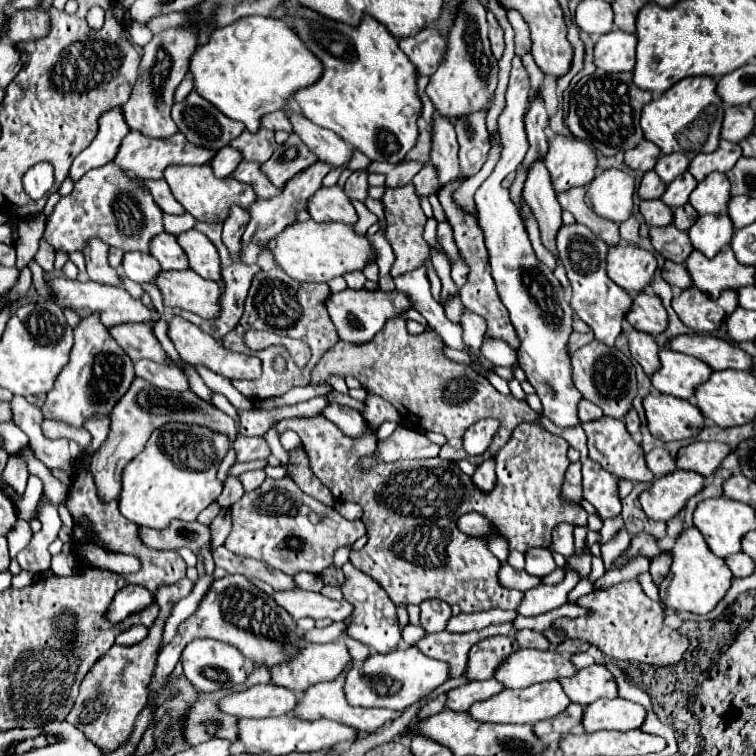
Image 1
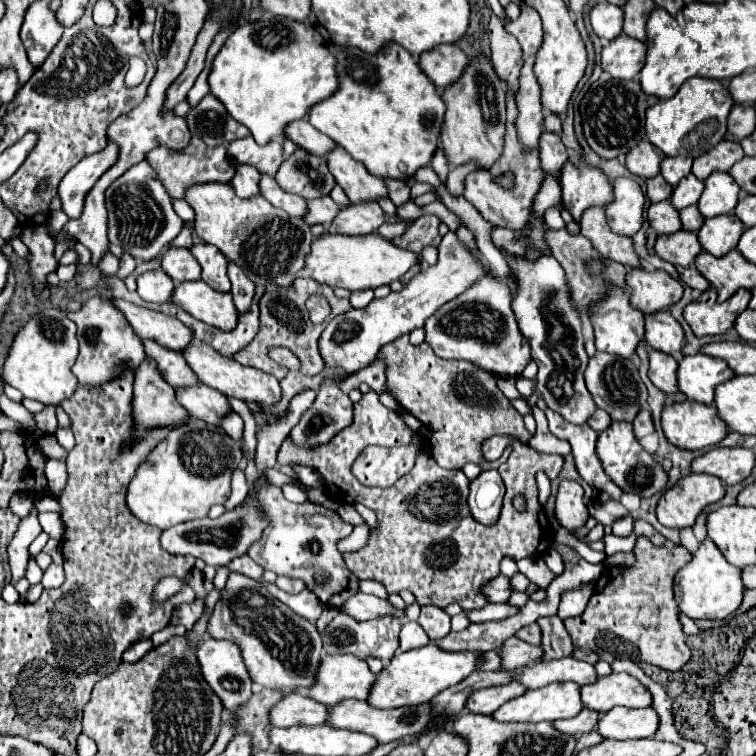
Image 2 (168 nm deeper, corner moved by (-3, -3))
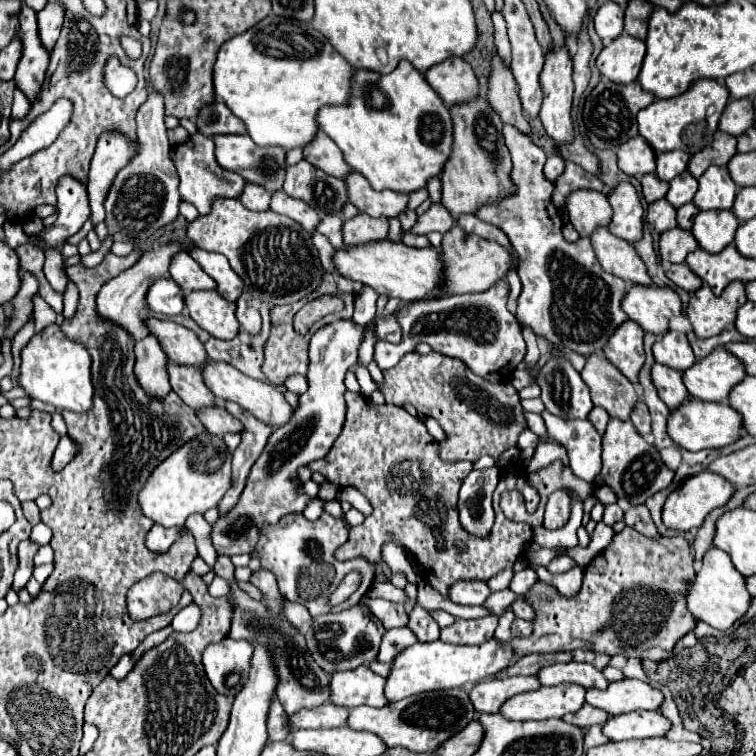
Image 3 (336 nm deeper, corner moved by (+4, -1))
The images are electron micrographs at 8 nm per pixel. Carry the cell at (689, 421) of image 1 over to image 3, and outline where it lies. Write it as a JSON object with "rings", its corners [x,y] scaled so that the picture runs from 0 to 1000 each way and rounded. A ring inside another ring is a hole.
{"rings":[[[907,529],[897,542],[884,553],[884,574],[886,579],[907,593],[907,595],[934,595],[934,593],[958,593],[971,587],[981,577],[981,553],[979,545],[966,540],[963,532],[929,532],[929,529]]]}

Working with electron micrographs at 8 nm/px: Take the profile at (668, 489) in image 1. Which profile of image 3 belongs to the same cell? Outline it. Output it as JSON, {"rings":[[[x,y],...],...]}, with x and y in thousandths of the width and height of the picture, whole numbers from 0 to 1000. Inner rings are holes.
{"rings":[[[931,622],[926,627],[913,630],[897,648],[892,648],[876,675],[876,688],[884,698],[889,701],[899,701],[899,704],[910,704],[910,701],[923,701],[931,690],[931,685],[952,669],[960,669],[963,661],[968,659],[968,653],[974,651],[974,646],[960,638],[960,632],[955,632],[952,627],[944,627],[939,622]]]}

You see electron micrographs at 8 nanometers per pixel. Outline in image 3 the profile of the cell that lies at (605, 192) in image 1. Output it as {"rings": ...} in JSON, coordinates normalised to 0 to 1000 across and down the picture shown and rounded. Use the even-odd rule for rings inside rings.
{"rings":[[[823,241],[812,251],[807,251],[804,265],[812,278],[804,304],[812,312],[817,312],[833,323],[844,320],[849,315],[849,302],[852,302],[852,296],[849,296],[852,278],[849,278],[847,262],[841,257],[841,249],[833,241]]]}

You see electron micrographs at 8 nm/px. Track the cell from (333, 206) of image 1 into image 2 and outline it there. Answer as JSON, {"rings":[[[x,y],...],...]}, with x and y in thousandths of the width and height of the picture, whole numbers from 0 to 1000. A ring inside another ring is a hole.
{"rings":[[[459,270],[443,286],[443,294],[435,296],[435,307],[448,310],[485,310],[499,307],[507,296],[507,278],[501,270]]]}

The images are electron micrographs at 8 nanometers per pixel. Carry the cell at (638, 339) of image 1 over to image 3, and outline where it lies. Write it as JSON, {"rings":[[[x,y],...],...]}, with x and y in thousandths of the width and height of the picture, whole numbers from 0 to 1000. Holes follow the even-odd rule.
{"rings":[[[865,481],[862,503],[865,503],[865,511],[870,516],[870,524],[881,532],[881,537],[886,542],[894,542],[902,532],[910,529],[910,516],[902,505],[899,492],[894,492],[884,484],[876,484],[876,481]]]}

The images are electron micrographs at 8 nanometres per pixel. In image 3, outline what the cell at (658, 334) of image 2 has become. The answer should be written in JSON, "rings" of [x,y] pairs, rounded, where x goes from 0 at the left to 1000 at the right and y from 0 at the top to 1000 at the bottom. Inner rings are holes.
{"rings":[[[892,437],[873,444],[862,463],[865,463],[865,474],[870,481],[878,481],[899,492],[910,489],[921,479],[921,471],[907,450],[907,442],[899,442]]]}

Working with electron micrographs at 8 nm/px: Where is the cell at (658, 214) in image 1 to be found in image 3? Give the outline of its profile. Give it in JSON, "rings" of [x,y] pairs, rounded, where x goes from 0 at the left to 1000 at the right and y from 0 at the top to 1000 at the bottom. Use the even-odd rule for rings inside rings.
{"rings":[[[870,265],[857,272],[854,294],[865,299],[868,307],[881,307],[894,299],[894,275],[884,265]]]}

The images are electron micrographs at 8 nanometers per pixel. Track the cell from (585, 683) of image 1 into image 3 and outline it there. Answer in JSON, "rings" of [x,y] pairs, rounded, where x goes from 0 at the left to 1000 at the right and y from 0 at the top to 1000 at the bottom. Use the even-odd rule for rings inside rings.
{"rings":[[[823,899],[810,902],[804,913],[780,910],[775,915],[775,929],[802,939],[804,944],[831,944],[839,939],[870,939],[876,934],[878,918],[849,899]]]}

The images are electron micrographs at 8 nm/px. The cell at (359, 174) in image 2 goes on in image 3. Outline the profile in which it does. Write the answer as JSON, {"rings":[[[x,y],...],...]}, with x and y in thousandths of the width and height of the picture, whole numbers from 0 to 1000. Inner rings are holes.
{"rings":[[[466,228],[458,235],[458,246],[460,246],[463,267],[476,280],[481,280],[492,288],[503,288],[503,286],[526,288],[540,275],[540,259],[537,257],[524,257],[519,251],[497,254],[497,251],[492,251],[489,241],[474,228]]]}

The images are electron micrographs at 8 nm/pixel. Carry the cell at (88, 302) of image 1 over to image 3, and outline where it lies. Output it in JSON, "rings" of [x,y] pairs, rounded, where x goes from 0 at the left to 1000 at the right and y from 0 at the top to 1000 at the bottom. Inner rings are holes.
{"rings":[[[196,421],[193,429],[198,439],[209,444],[225,479],[259,487],[267,487],[275,479],[275,468],[254,437],[228,423],[209,423],[209,421]]]}

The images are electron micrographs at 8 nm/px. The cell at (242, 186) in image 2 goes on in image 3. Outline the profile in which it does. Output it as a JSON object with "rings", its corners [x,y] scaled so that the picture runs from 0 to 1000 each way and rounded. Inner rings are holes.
{"rings":[[[325,243],[320,259],[317,259],[317,267],[328,275],[328,278],[336,278],[336,280],[352,280],[357,278],[357,262],[360,257],[354,251],[349,251],[347,246],[339,246],[339,243]]]}

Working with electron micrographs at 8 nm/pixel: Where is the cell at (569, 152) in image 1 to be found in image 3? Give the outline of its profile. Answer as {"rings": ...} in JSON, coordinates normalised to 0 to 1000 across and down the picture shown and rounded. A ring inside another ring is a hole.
{"rings":[[[762,251],[751,259],[749,275],[754,294],[767,310],[767,315],[780,315],[794,299],[804,299],[810,288],[810,275],[802,257],[786,251]]]}

